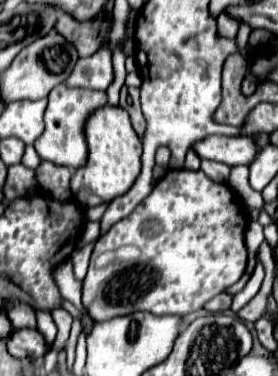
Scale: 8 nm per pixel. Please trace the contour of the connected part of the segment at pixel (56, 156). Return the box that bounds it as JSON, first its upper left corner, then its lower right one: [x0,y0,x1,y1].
[34,84,108,168]

